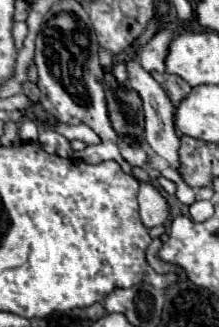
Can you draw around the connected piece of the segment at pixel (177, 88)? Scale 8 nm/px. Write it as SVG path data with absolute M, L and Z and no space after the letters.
M151 73L151 75L153 75L153 79L155 79L157 83L163 85L163 89L165 89L167 95L171 97L173 105L179 103L179 99L183 99L183 95L189 95L189 91L191 91L191 87L189 87L183 79L175 77L175 75L169 75L169 73L163 73L163 75Z

